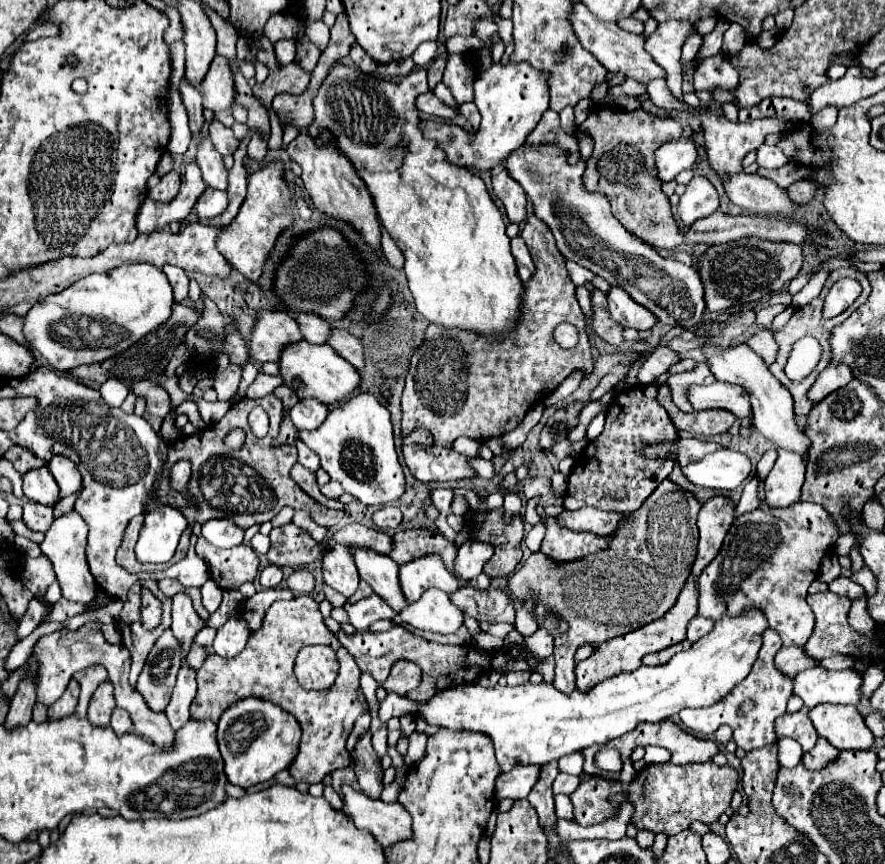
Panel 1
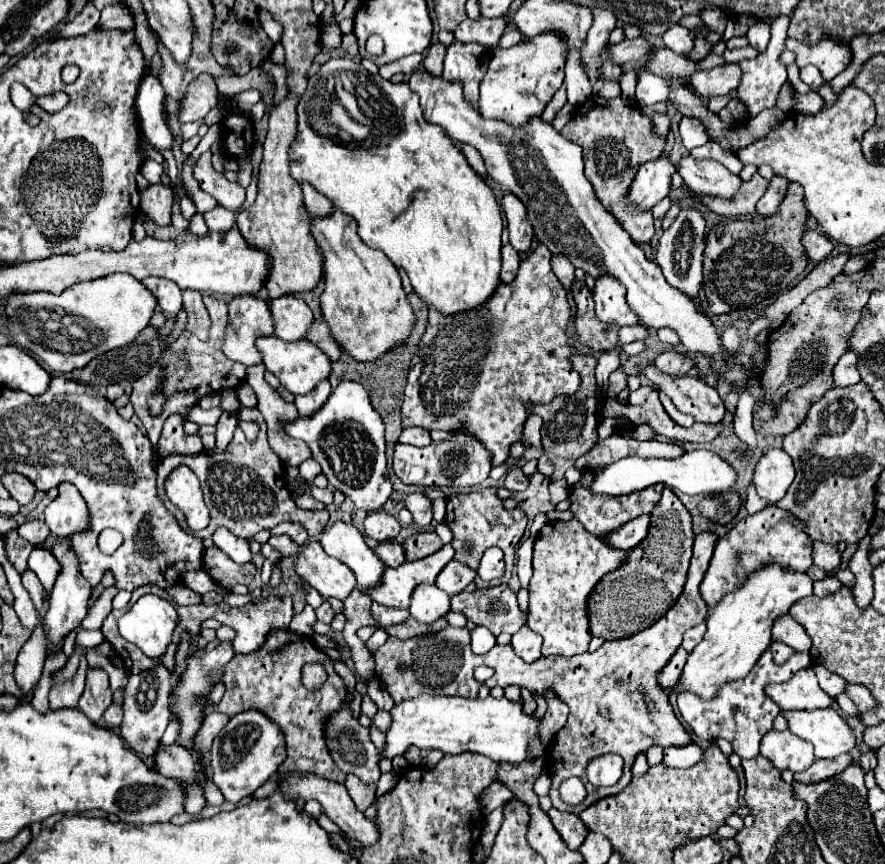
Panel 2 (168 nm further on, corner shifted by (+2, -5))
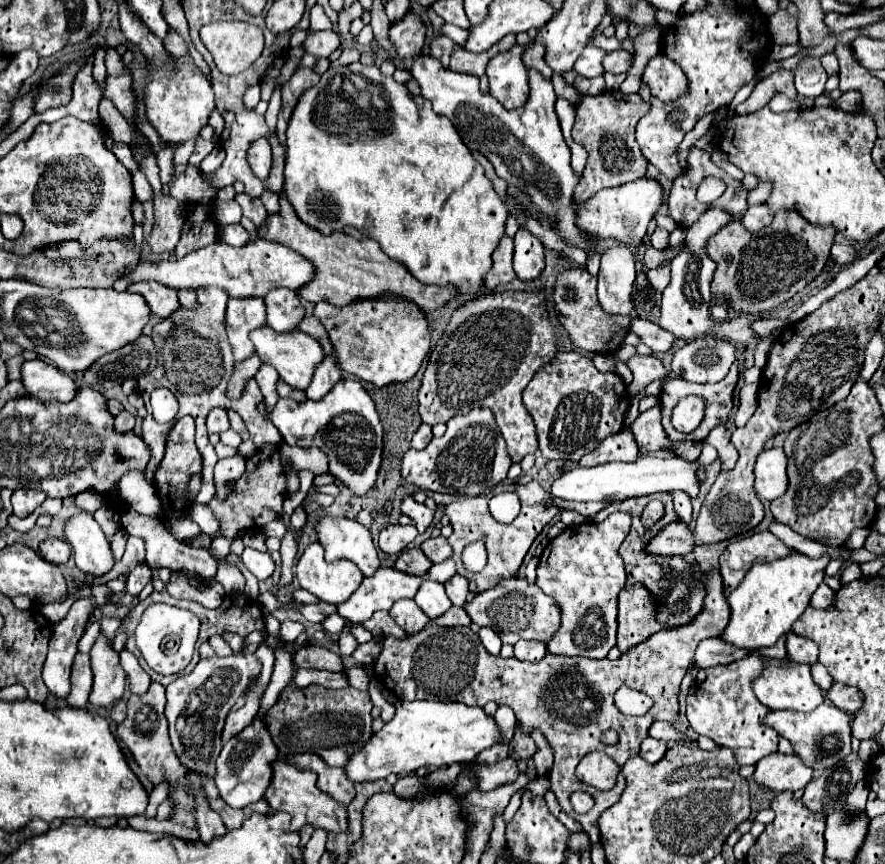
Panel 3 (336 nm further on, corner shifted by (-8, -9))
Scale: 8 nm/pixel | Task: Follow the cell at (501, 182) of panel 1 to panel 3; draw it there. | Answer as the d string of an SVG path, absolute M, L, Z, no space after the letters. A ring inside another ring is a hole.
M519 229L515 239L513 269L521 281L535 281L545 269L545 249L527 229Z

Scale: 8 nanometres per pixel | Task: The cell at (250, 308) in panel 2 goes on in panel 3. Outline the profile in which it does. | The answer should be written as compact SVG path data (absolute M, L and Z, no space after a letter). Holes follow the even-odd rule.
M259 297L229 299L225 311L225 331L233 347L235 361L243 361L255 353L249 331L265 325L265 303Z

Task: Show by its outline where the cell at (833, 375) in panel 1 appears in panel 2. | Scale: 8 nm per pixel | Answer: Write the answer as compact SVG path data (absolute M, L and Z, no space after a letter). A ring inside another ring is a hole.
M845 351L845 355L833 367L833 385L835 387L849 387L861 379L855 369L855 363L857 363L857 355L853 355L853 351Z

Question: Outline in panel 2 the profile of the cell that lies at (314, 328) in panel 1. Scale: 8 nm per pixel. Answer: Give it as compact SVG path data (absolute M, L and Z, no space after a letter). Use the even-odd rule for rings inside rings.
M283 295L269 303L275 319L275 335L283 341L301 341L307 337L315 317L303 299Z

